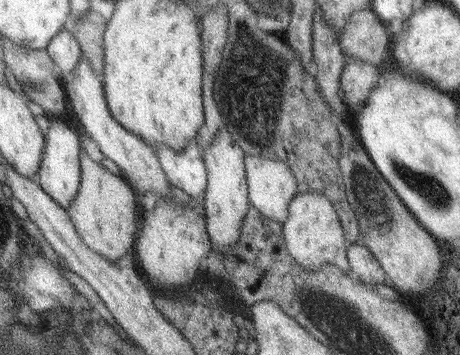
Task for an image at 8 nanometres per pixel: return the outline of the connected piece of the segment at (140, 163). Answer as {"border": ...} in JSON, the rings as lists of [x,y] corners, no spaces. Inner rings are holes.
{"border":[[[82,55],[75,71],[65,76],[65,92],[79,122],[83,124],[83,128],[89,133],[90,137],[97,142],[105,158],[112,160],[119,166],[122,170],[121,176],[125,172],[123,178],[127,180],[131,187],[135,188],[137,192],[141,192],[141,195],[144,195],[147,191],[155,191],[159,198],[170,200],[172,198],[172,184],[167,180],[167,176],[165,176],[165,172],[163,172],[163,168],[156,158],[156,151],[146,144],[141,137],[124,129],[119,121],[111,115],[111,111],[107,107],[107,101],[105,101],[103,84],[97,78],[97,75],[98,73],[91,67],[89,59]]]}

